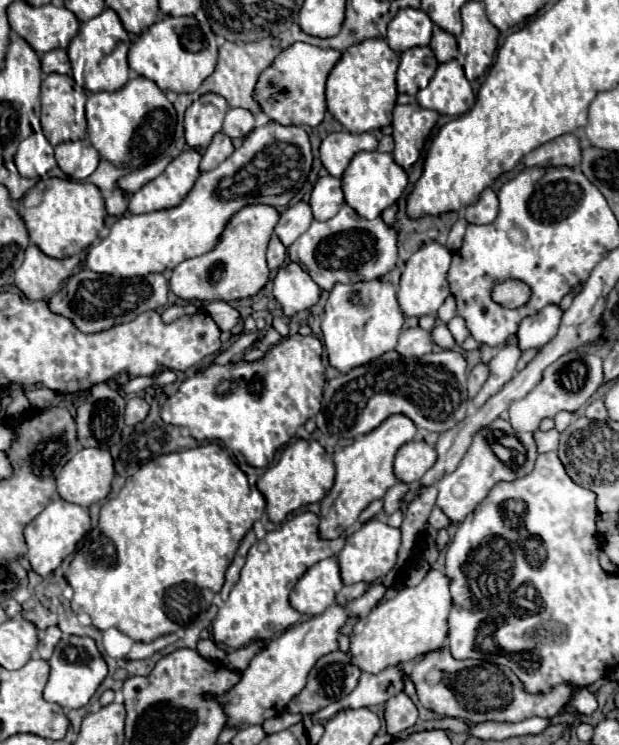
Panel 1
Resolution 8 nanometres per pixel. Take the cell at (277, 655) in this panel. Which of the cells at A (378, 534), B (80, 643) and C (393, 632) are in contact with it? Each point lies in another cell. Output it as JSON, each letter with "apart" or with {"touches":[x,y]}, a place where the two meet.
{"A":{"touches":[375,580]},"B":"apart","C":{"touches":[369,612]}}

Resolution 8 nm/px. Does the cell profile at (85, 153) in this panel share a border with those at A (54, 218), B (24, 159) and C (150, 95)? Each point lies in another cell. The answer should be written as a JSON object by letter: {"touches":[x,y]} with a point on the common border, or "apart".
{"A":{"touches":[75,180]},"B":{"touches":[54,156]},"C":{"touches":[94,147]}}

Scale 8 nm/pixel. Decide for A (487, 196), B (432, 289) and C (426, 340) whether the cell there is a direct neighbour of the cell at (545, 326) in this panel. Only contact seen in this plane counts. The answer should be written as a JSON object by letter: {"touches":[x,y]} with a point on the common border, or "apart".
{"A":"apart","B":"apart","C":"apart"}

